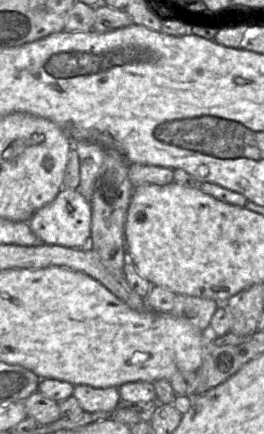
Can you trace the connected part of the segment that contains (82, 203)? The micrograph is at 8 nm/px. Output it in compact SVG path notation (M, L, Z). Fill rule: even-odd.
M62 189L50 204L39 209L27 223L44 244L83 248L90 242L91 222L90 201L78 190Z

